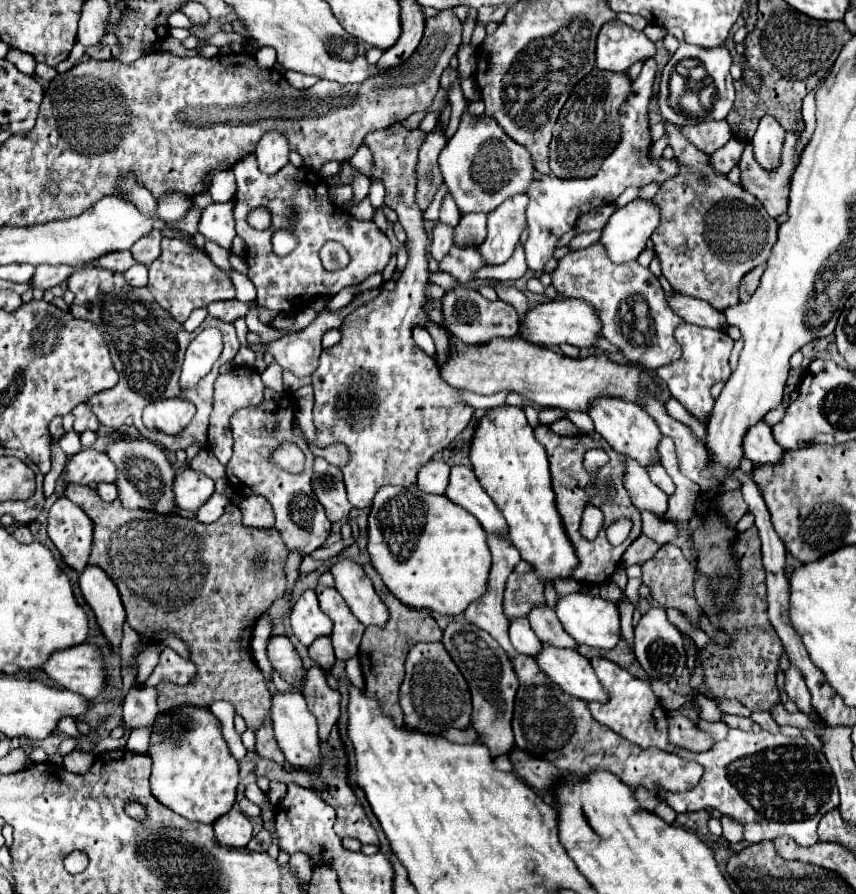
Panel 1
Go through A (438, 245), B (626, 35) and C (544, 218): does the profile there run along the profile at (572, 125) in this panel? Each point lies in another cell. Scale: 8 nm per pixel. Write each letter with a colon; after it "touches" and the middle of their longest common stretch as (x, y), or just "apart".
A: apart
B: touches (610, 70)
C: touches (611, 152)

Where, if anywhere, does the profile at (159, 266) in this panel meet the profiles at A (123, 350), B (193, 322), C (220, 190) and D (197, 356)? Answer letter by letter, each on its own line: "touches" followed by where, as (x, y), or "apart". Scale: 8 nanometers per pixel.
A: touches (165, 310)
B: touches (191, 312)
C: apart
D: apart

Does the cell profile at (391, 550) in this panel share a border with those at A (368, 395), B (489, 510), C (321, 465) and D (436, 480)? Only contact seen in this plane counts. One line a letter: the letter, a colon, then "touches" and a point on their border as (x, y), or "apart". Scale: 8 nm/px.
A: touches (389, 485)
B: touches (467, 511)
C: apart
D: touches (428, 492)

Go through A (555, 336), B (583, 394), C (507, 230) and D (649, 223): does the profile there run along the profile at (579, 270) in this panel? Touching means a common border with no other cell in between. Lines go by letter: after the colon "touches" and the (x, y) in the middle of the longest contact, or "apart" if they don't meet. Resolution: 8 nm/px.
A: touches (592, 308)
B: touches (639, 368)
C: apart
D: touches (610, 258)

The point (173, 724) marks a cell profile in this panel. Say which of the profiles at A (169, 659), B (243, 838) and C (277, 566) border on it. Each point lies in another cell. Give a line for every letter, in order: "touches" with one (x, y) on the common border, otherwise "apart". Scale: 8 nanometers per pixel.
A: apart
B: touches (222, 814)
C: touches (182, 705)

